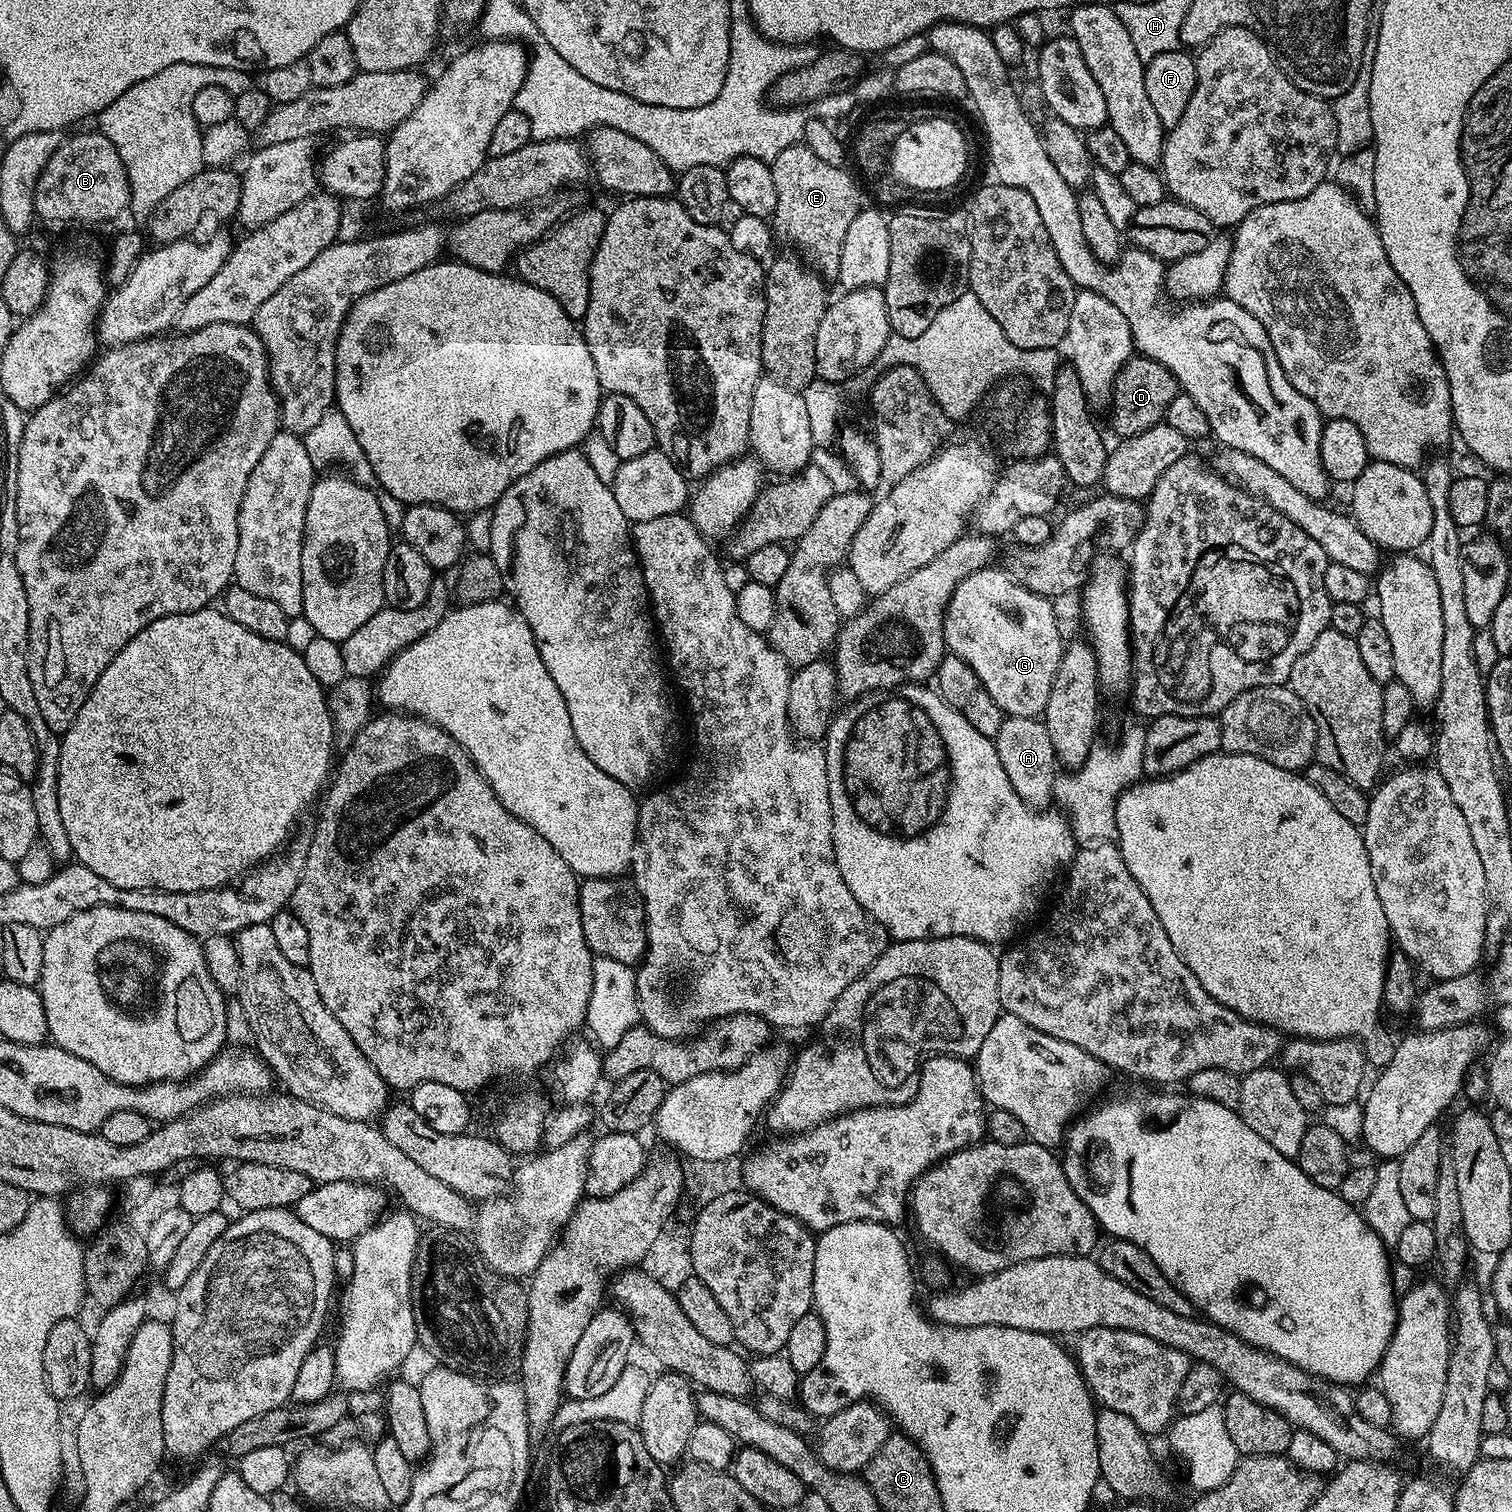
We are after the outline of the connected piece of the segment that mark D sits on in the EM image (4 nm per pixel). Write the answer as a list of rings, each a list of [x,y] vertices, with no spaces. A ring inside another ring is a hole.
[[[1132,355],[1112,384],[1110,409],[1112,408],[1112,428],[1117,432],[1117,437],[1136,436],[1142,430],[1150,430],[1161,423],[1170,402],[1174,402],[1177,391],[1174,374],[1170,374],[1162,362],[1154,362],[1149,356]]]

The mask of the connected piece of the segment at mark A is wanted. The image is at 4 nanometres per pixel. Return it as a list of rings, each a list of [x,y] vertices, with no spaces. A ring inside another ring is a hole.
[[[1005,717],[993,744],[998,750],[999,761],[1002,762],[1002,768],[1014,787],[1014,792],[1027,802],[1029,807],[1045,807],[1045,803],[1053,799],[1053,782],[1058,775],[1058,761],[1044,722],[1039,717]]]

